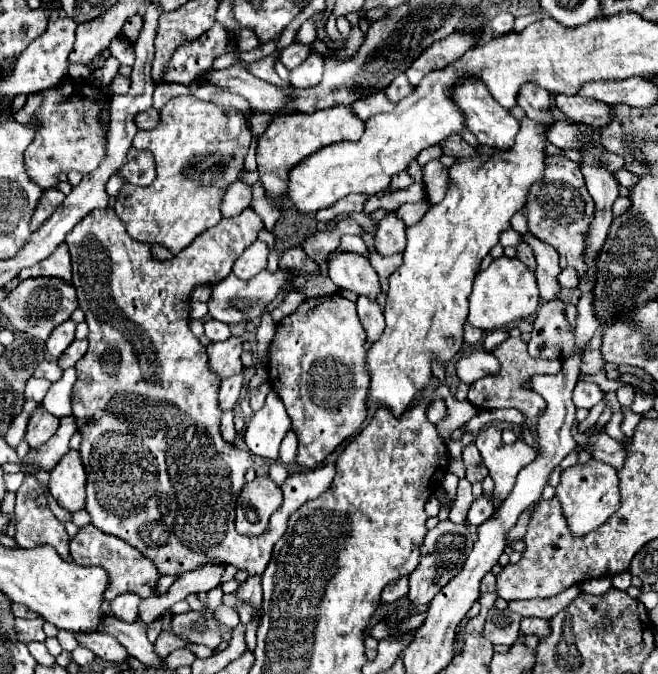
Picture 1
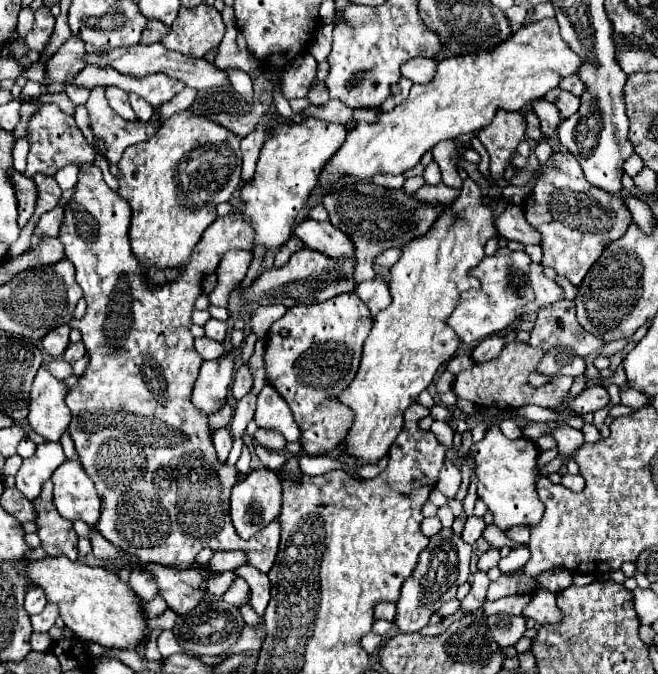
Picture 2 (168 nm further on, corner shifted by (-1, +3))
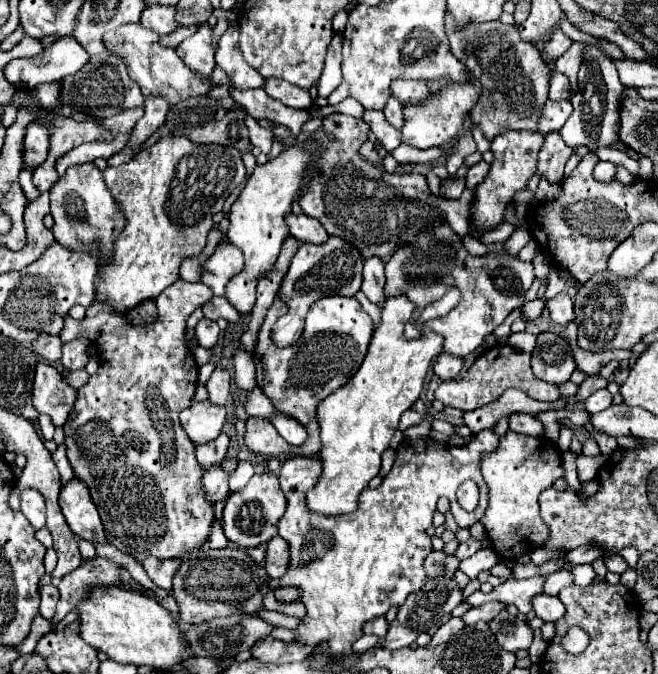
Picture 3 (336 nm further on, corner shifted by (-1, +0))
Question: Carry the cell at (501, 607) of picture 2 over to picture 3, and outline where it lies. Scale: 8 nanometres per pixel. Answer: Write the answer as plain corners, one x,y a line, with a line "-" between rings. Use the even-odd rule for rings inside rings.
485,602
477,608
471,608
469,612
463,614
463,620
465,624
475,624
479,620
485,620
485,622
491,622
499,612
505,610
505,604
503,602

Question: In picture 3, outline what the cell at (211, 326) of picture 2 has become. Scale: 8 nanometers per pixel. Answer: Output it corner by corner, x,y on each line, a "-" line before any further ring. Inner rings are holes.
203,318
203,320
197,324
197,328
195,328
195,338
197,338
197,342
199,342
201,346
213,348
213,346
217,344
217,340
219,340
219,326
217,326
217,322

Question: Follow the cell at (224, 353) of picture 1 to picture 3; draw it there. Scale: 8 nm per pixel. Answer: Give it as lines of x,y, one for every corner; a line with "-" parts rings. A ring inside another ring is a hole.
211,400
193,402
189,406
189,410
183,410
179,414
179,418
181,418
183,428
187,430
189,438
195,444
205,444
219,436
223,424
225,424
225,408
211,404

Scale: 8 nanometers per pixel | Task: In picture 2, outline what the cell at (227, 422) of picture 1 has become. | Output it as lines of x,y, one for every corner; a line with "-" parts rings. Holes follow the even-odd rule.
227,427
219,429
213,433
213,445
217,449
217,455
219,455
219,461
227,461
229,457
229,451
231,451
231,443
233,443
233,437
229,433

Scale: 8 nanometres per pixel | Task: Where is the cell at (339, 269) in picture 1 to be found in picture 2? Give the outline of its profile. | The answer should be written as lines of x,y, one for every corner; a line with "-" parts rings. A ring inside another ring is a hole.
305,219
301,223
297,223
295,231
293,231
307,247
321,251
333,259
341,259
341,257
355,257
355,247
351,243
351,239
339,231
337,227
333,227
329,221
313,221
313,219

